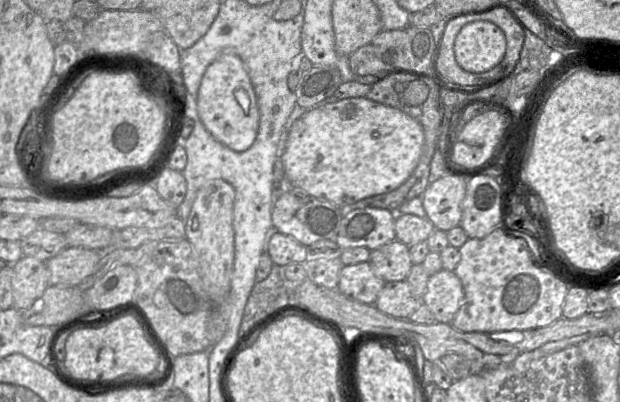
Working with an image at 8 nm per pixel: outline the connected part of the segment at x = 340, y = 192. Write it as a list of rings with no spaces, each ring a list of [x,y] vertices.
[[[366,97],[346,98],[296,120],[281,160],[284,175],[294,189],[346,209],[362,199],[399,188],[417,167],[423,144],[422,126],[399,109]]]

